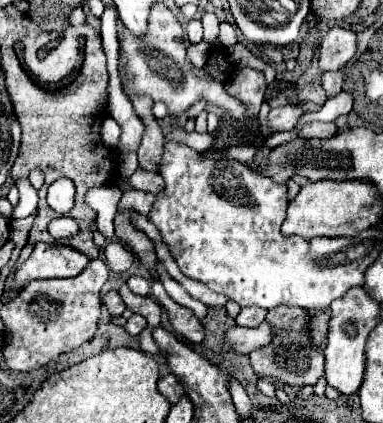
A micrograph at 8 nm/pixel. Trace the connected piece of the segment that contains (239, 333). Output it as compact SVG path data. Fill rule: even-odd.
M263 322L257 328L241 328L241 326L231 326L225 332L223 338L223 346L237 352L237 354L249 354L255 348L261 348L265 344L269 344L273 338L271 326L267 322Z

